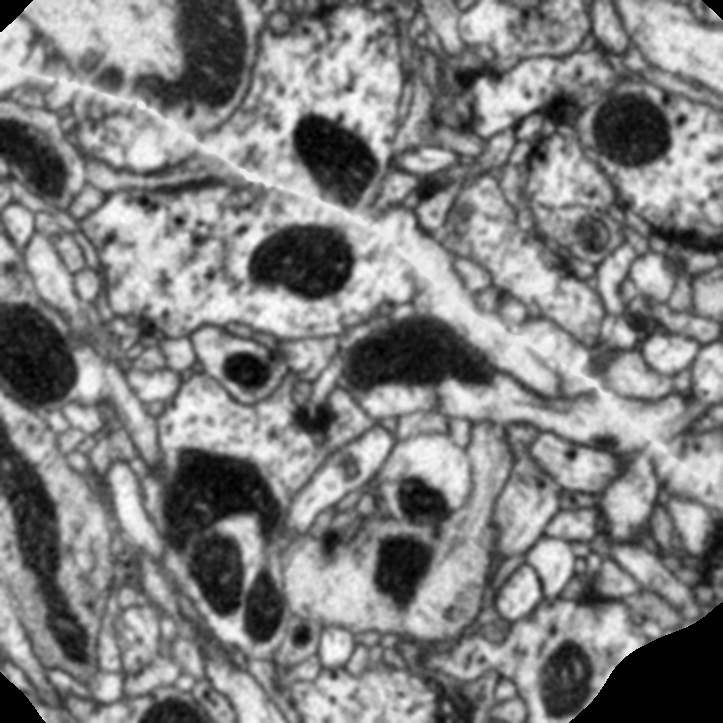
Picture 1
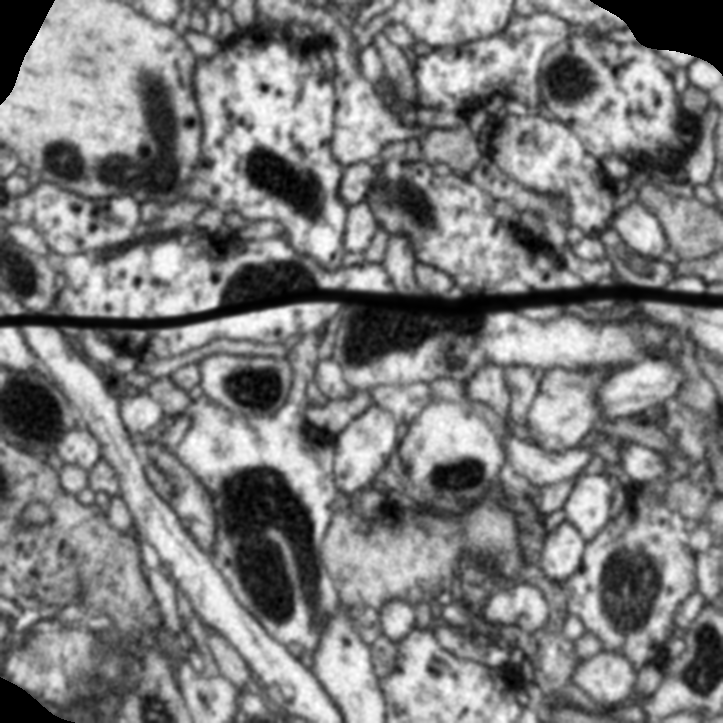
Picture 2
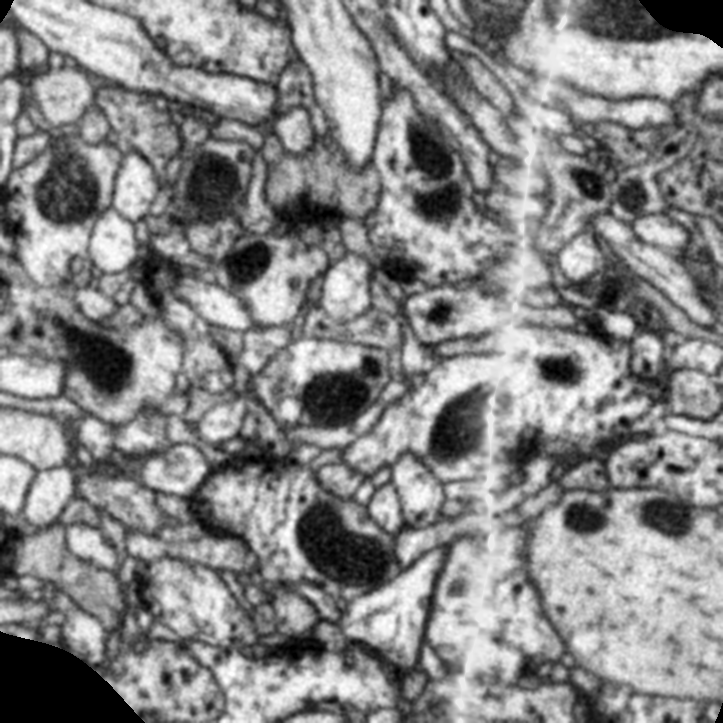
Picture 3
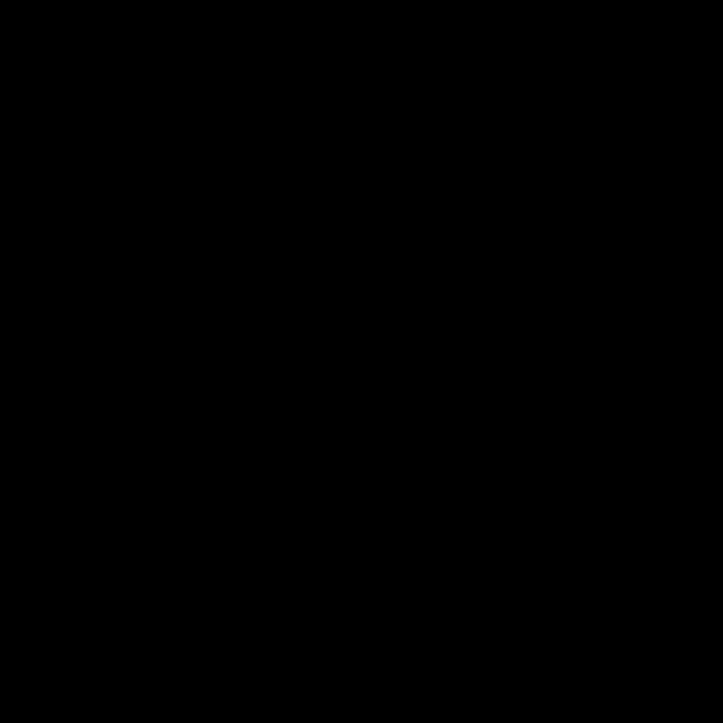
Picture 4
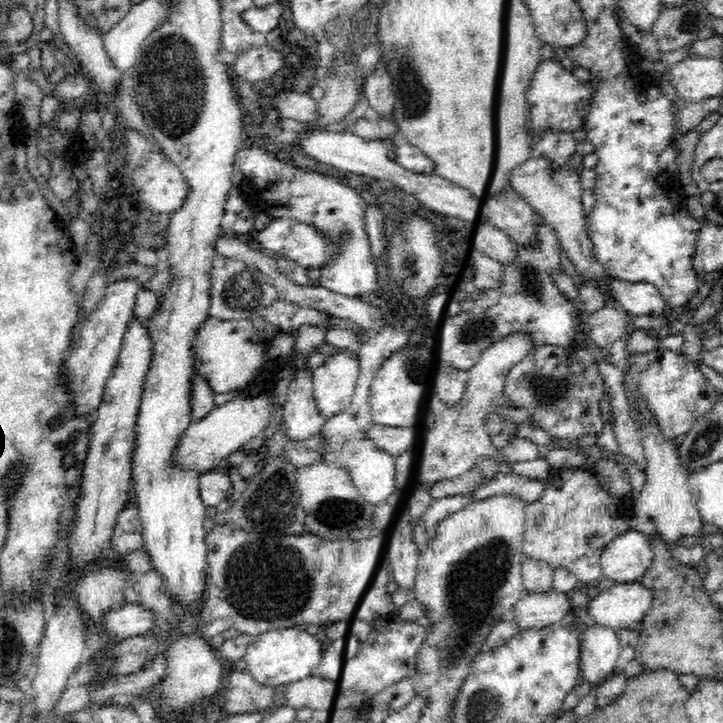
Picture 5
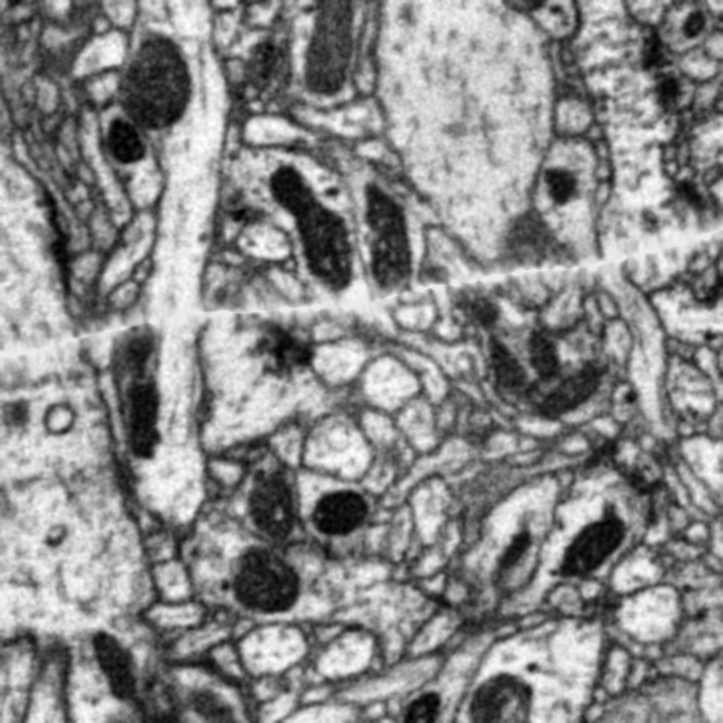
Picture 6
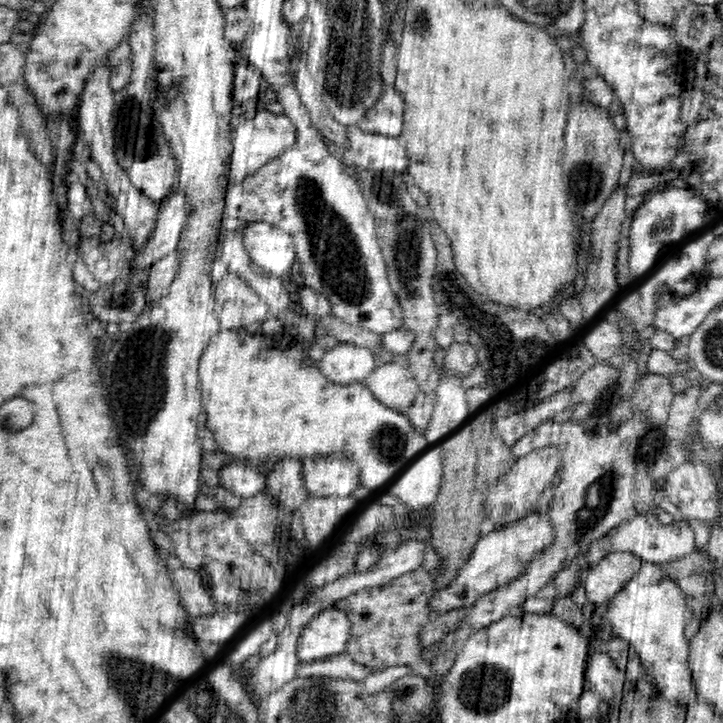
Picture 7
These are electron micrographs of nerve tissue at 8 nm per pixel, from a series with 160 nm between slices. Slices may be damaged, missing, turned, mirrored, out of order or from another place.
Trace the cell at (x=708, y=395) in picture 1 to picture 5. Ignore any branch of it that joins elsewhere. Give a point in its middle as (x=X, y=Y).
(x=601, y=646)

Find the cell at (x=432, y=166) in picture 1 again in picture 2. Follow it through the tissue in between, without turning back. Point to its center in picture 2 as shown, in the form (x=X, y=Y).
(x=356, y=180)

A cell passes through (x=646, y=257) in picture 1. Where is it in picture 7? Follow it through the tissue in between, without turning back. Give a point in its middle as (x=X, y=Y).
(x=609, y=577)

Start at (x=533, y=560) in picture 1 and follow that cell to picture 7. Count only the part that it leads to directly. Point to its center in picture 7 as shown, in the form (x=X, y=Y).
(x=328, y=635)

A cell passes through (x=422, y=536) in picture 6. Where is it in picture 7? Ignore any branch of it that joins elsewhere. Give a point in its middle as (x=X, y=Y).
(x=415, y=480)

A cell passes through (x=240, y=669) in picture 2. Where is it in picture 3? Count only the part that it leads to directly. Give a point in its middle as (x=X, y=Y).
(x=487, y=84)

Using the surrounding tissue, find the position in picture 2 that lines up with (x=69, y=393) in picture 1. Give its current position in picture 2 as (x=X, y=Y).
(x=77, y=444)

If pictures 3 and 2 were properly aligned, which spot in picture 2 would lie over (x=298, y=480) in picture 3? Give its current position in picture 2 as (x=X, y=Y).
(x=439, y=287)

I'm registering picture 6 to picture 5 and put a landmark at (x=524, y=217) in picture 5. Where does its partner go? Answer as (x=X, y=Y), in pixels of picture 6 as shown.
(x=529, y=221)

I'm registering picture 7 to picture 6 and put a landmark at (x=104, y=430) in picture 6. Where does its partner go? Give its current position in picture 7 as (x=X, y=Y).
(x=101, y=436)

